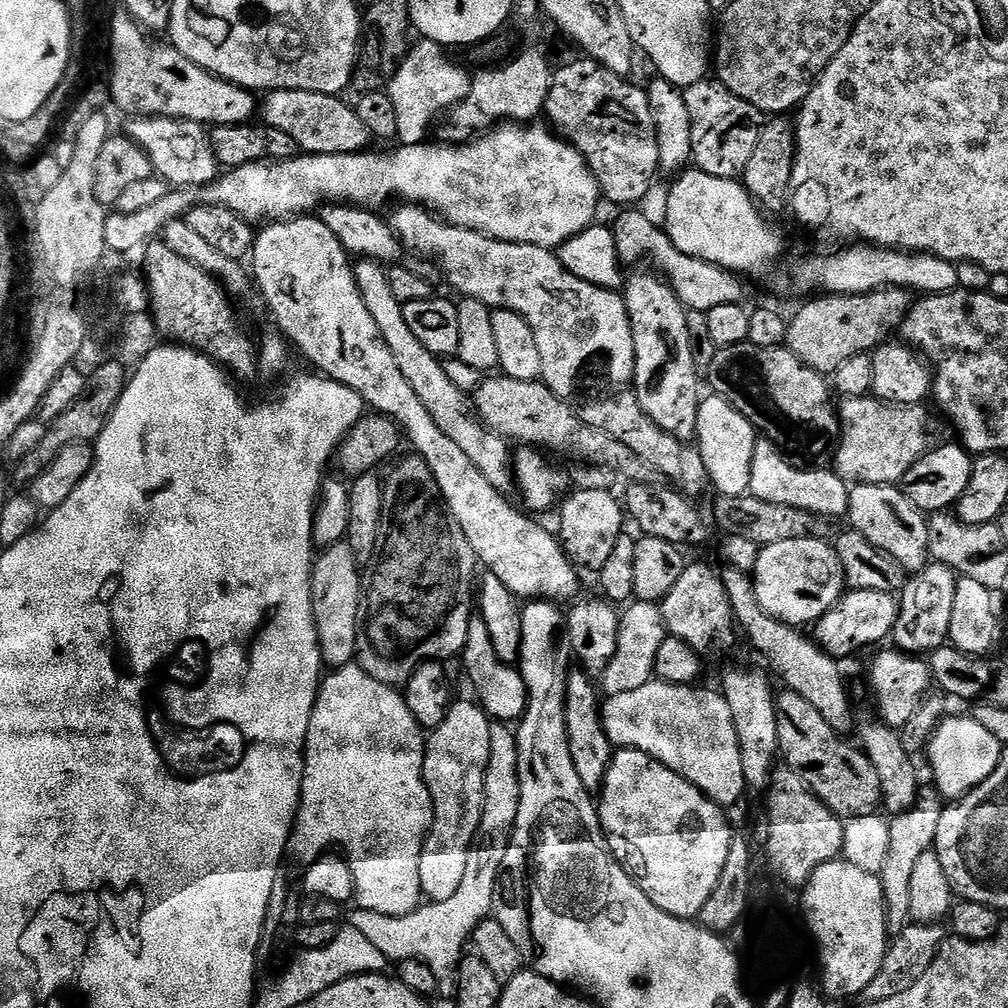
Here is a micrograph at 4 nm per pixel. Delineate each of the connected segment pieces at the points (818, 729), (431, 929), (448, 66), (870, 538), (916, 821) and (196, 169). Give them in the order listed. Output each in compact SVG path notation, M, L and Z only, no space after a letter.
M783 689L776 697L777 726L778 726L778 749L779 755L785 764L804 782L816 797L823 802L831 812L839 816L840 819L849 820L854 817L866 817L873 815L881 805L881 788L878 774L874 770L866 753L859 747L852 747L836 733L835 730L826 722L822 714L815 710L814 706L802 698L794 691Z
M496 788L487 793L482 822L468 851L466 874L452 898L421 903L413 912L402 916L383 916L363 906L356 906L348 918L346 916L347 923L380 950L388 962L416 959L426 963L437 976L441 997L455 997L457 969L466 952L464 944L466 948L472 932L493 915L496 883L512 838L512 828L516 825L519 801L519 791L513 789L511 792L508 788Z
M431 38L418 42L408 50L386 88L396 112L397 141L402 146L423 143L432 118L461 101L469 93L471 84L471 75L446 56L443 45L436 44Z
M852 484L848 494L848 511L846 520L849 520L851 531L862 534L866 542L870 542L878 550L890 554L894 562L904 567L905 573L917 574L923 571L930 563L928 555L928 521L925 513L906 498L903 487L895 484Z
M921 787L917 791L914 805L889 821L890 845L886 866L878 873L880 887L884 889L884 910L889 929L899 930L909 923L908 902L910 874L922 854L931 851L935 845L938 821L944 809L942 798L935 787Z
M138 116L127 122L128 139L147 154L153 173L165 184L177 189L195 189L217 178L218 165L205 125L187 119L168 119L166 116Z

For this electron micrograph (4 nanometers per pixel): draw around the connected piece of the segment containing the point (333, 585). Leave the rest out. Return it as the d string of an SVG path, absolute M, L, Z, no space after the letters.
M346 542L323 549L328 560L313 561L311 576L312 609L319 636L321 661L331 669L342 668L355 659L358 610L362 595L362 572L354 559L354 550Z

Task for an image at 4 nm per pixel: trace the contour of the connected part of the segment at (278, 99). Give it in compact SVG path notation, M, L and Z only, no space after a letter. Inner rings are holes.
M277 88L269 91L264 102L262 100L262 112L264 108L263 123L274 126L274 130L282 130L282 134L290 134L294 138L297 149L301 153L310 155L350 155L360 154L365 151L368 143L373 143L373 136L366 126L362 126L362 118L358 118L355 107L351 103L347 104L340 96L330 94L318 94L310 90L282 90Z

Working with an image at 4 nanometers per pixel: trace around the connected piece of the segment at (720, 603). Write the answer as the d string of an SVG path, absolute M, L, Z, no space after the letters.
M689 563L682 570L682 578L678 578L674 590L666 594L659 610L664 615L667 635L686 642L698 654L705 654L711 648L724 648L736 640L737 633L734 631L730 598L726 598L724 577L708 564Z

